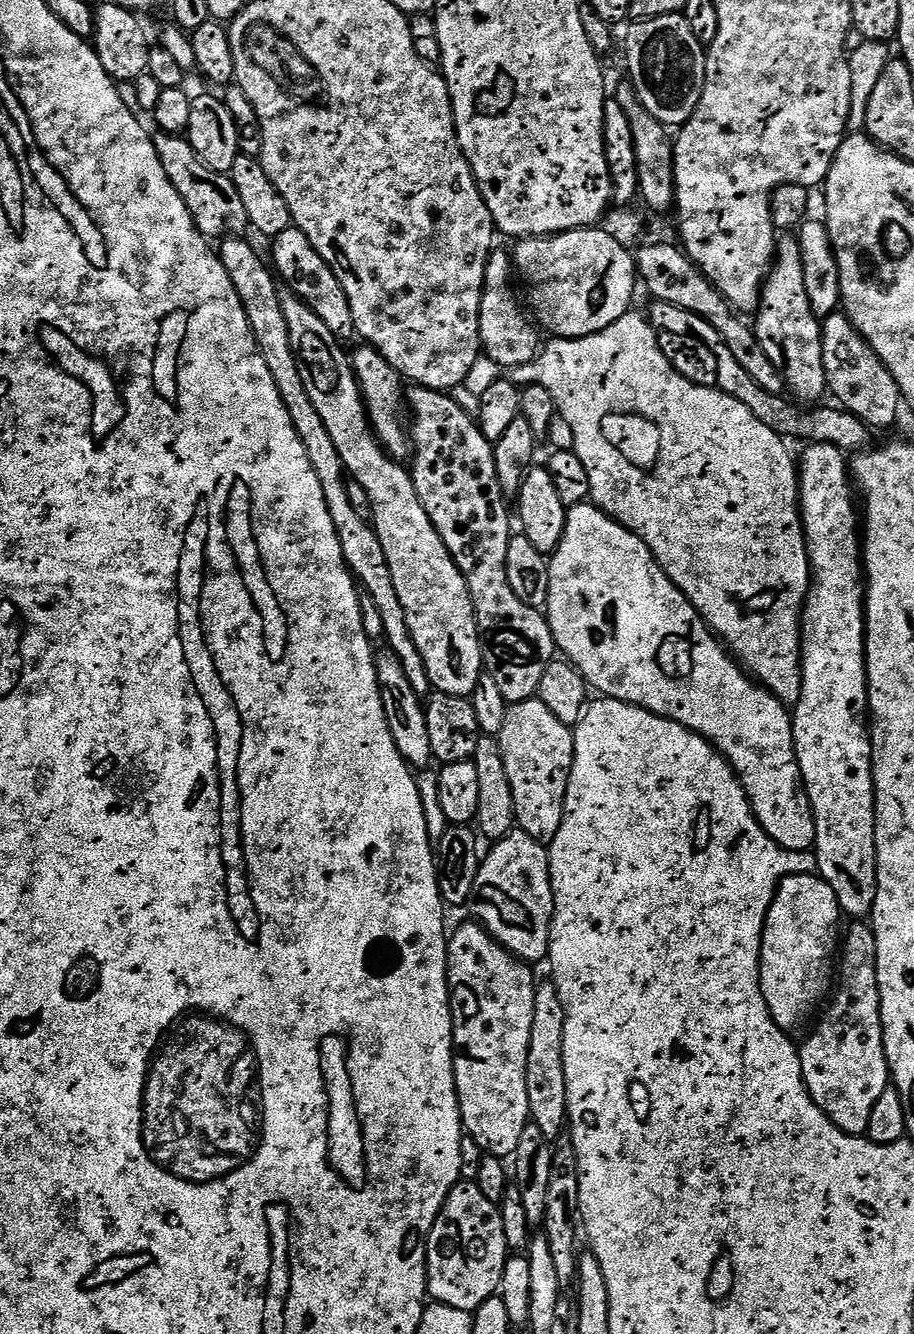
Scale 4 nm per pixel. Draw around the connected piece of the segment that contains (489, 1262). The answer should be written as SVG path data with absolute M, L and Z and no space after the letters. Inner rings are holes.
M461 1179L455 1184L428 1235L428 1296L435 1303L454 1306L463 1312L475 1313L490 1297L497 1295L502 1282L504 1267L510 1249L506 1242L506 1230L502 1230L502 1214L499 1207L471 1179Z

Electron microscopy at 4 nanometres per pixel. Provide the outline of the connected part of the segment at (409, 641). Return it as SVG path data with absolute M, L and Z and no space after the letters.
M244 238L221 239L218 244L220 261L222 266L226 266L226 274L230 274L230 282L234 282L234 290L238 290L238 298L246 310L250 330L258 342L258 350L262 358L266 358L270 378L274 378L274 386L278 386L278 394L282 394L286 414L290 414L290 422L294 422L294 430L302 446L306 446L306 458L310 458L310 466L314 466L314 474L318 474L318 483L322 485L322 498L326 498L326 510L330 510L330 522L334 522L344 561L348 563L348 571L352 573L357 585L373 598L378 606L385 626L384 640L387 647L391 648L394 654L398 654L398 662L402 662L402 670L406 670L406 678L410 678L414 694L421 698L427 697L433 691L433 686L426 674L422 654L418 654L418 646L414 646L414 638L410 638L410 626L406 626L406 610L402 610L402 602L398 602L398 590L394 590L394 578L390 578L390 562L386 562L386 550L382 550L382 542L378 542L376 529L371 523L363 521L354 510L347 493L350 480L345 473L342 458L338 458L334 441L330 438L318 410L314 410L310 394L306 394L306 382L302 382L302 374L298 374L294 350L290 350L286 314L282 314L277 277L266 263L265 257L263 260L246 241Z

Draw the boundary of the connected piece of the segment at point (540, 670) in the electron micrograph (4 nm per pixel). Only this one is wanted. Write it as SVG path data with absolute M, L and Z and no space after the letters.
M413 387L406 396L406 404L410 409L412 407L412 416L410 412L410 471L412 473L412 481L414 482L414 490L418 490L418 498L422 502L422 506L426 510L426 514L430 514L430 522L434 522L434 530L438 530L438 534L442 538L442 542L446 546L446 550L454 558L454 562L458 566L458 570L462 574L462 578L466 582L466 586L470 590L470 598L474 606L474 614L476 615L476 629L480 631L480 647L484 649L484 667L486 674L490 678L494 678L494 682L498 682L498 690L502 690L502 698L506 698L509 704L517 704L523 700L533 699L539 693L540 683L542 682L542 674L546 674L548 665L552 663L557 655L556 640L552 636L552 627L548 625L547 615L541 609L526 606L526 602L522 602L522 598L518 598L518 594L514 594L514 590L510 590L510 578L506 578L506 546L512 540L514 535L514 524L508 521L508 508L504 491L500 489L498 482L498 474L494 466L494 444L482 434L479 423L475 419L468 417L468 412L456 400L451 400L451 395L436 392L432 388Z

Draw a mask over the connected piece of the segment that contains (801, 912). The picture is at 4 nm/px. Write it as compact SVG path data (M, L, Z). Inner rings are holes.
M819 874L788 876L778 886L774 902L766 914L762 946L760 947L760 989L762 998L784 1032L795 1033L795 1028L815 1010L824 995L829 995L834 984L834 961L838 956L838 945L842 940L842 913L840 903L830 886Z

